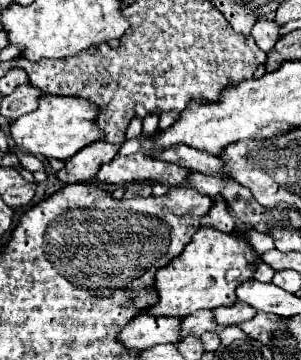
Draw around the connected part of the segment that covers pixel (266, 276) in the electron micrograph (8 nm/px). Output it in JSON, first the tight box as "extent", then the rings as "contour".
{"extent":[254,258,274,282],"contour":[[[260,258],[256,260],[256,270],[254,270],[254,278],[260,280],[260,282],[272,282],[272,276],[274,276],[274,270],[264,264]]]}

